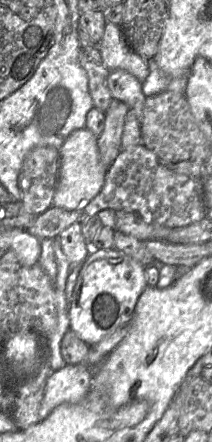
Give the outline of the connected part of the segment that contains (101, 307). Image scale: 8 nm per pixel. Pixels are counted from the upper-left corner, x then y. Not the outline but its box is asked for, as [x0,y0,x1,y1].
[68,248,147,345]

